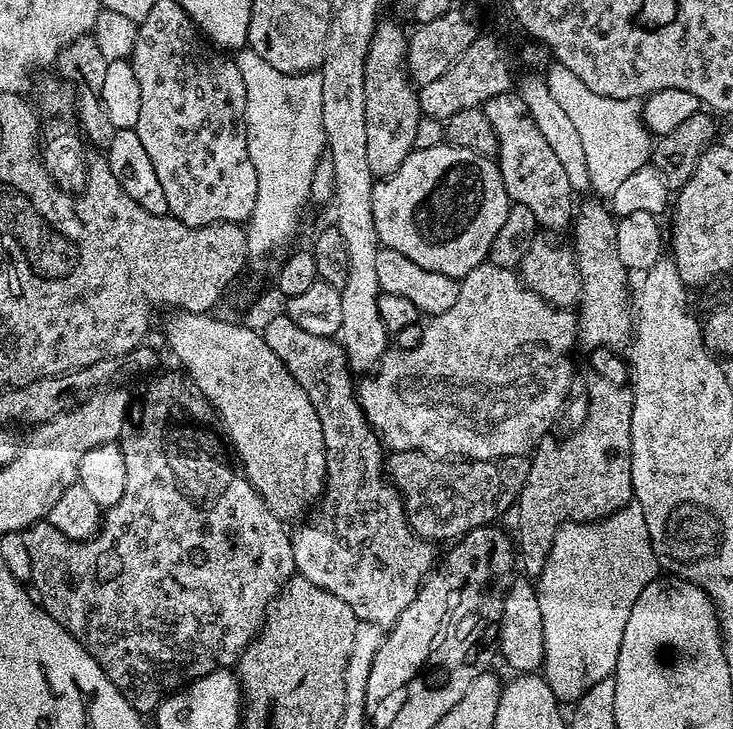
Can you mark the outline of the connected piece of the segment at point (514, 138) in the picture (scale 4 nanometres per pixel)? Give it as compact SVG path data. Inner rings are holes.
M516 90L503 92L482 105L490 126L498 138L498 167L504 189L512 204L527 206L541 229L549 228L556 234L559 228L567 229L574 219L574 193L566 173L550 150L549 143L538 130L525 102Z

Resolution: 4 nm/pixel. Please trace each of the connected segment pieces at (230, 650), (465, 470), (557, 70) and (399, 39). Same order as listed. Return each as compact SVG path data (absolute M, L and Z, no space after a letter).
M175 371L162 373L145 390L140 405L137 408L135 405L130 419L124 425L118 443L122 450L122 458L126 458L126 490L122 490L122 498L118 498L118 502L103 513L100 531L91 540L68 540L66 534L62 534L53 524L47 522L31 524L23 531L26 550L30 550L30 584L44 611L49 612L71 634L72 639L87 648L88 653L106 674L106 678L114 682L116 689L137 710L155 709L165 696L172 695L177 688L190 683L191 680L197 680L200 676L215 672L218 668L231 665L264 627L272 601L279 596L280 589L296 572L292 538L289 529L284 529L287 528L285 521L278 519L268 509L266 502L243 471L235 467L232 469L224 461L225 445L219 435L216 437L212 432L192 432L191 426L188 425L188 412L192 416L198 415L199 404L203 405L205 398L193 380L189 380L183 371Z
M389 451L386 475L391 487L404 499L404 512L412 531L429 542L455 541L470 530L491 525L508 507L520 499L522 486L530 474L528 456L511 456L505 460L466 460L437 458L425 452Z
M553 63L551 67L546 73L546 81L551 96L562 106L566 116L578 130L583 153L586 154L591 191L601 192L596 194L604 198L611 197L612 192L618 190L618 185L627 176L649 163L652 154L654 140L644 125L641 105L635 100L606 98L602 94L594 94L594 90L590 90L590 86L582 82L582 78L570 74L566 66Z
M381 19L376 25L366 54L364 89L366 90L366 159L370 161L373 177L392 176L406 162L406 158L416 148L418 122L421 118L420 97L414 87L406 67L408 36L392 20Z

